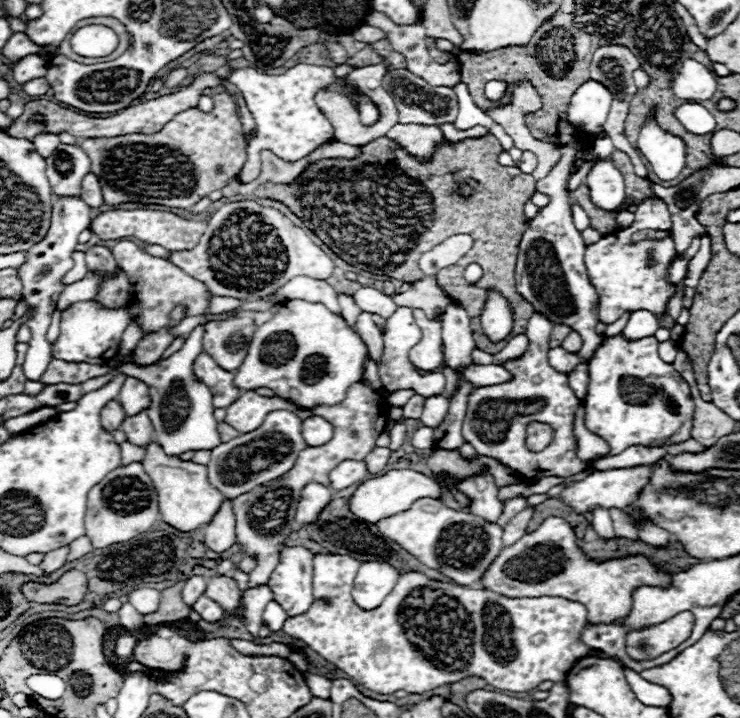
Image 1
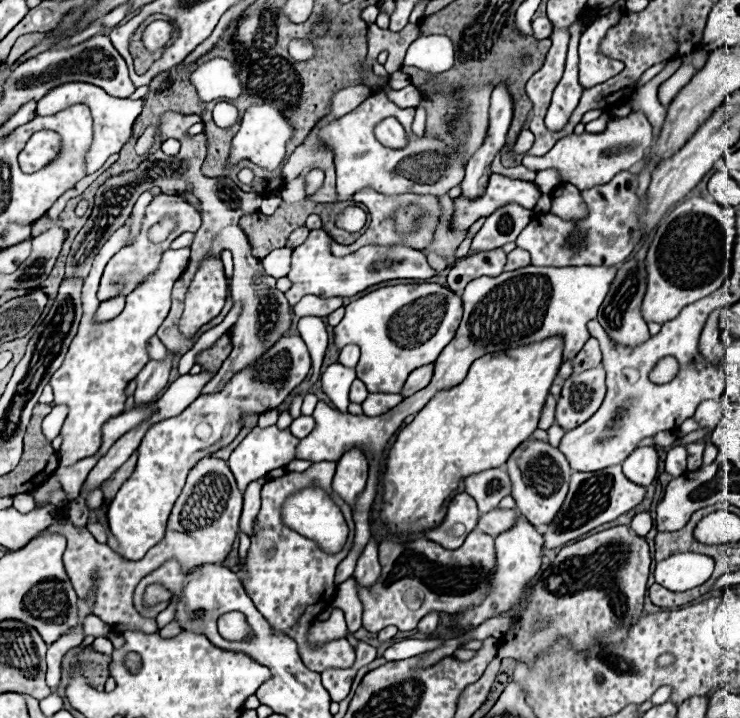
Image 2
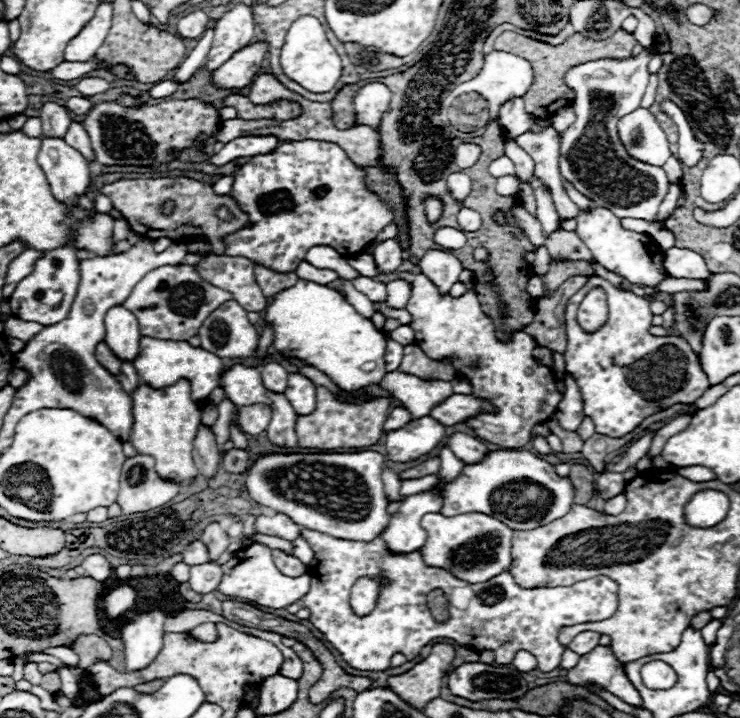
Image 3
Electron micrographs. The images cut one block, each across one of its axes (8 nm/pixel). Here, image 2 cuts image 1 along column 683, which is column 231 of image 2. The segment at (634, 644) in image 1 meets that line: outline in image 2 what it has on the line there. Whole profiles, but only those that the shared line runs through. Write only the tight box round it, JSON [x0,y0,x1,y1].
[217,611,252,641]

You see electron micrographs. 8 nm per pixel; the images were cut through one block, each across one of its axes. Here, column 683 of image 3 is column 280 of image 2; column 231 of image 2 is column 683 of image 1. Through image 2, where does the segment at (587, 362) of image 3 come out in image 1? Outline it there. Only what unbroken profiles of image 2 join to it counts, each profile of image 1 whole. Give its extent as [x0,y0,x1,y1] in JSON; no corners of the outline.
[584,334,694,456]

